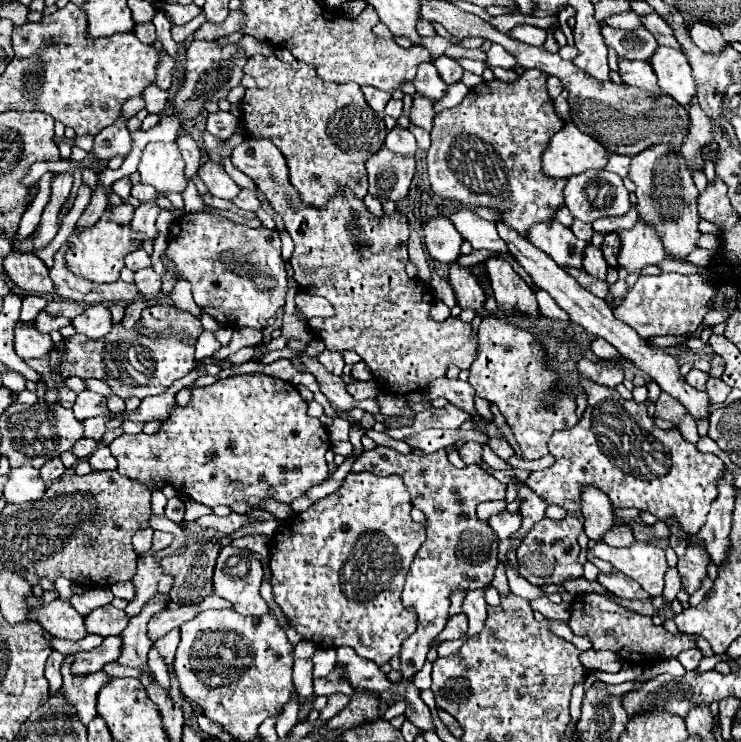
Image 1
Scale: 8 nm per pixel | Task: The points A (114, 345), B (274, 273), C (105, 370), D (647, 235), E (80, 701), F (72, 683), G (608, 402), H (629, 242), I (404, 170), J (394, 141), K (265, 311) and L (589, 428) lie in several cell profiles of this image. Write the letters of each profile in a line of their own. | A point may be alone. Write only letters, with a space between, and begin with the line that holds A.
A C
B K
D H
E F
G L
I
J

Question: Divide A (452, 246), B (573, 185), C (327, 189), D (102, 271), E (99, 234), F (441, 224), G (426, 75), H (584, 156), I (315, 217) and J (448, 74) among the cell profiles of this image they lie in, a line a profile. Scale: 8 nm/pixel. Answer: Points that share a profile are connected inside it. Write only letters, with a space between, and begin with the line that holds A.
A F
B
C
D E
G
H
I
J

